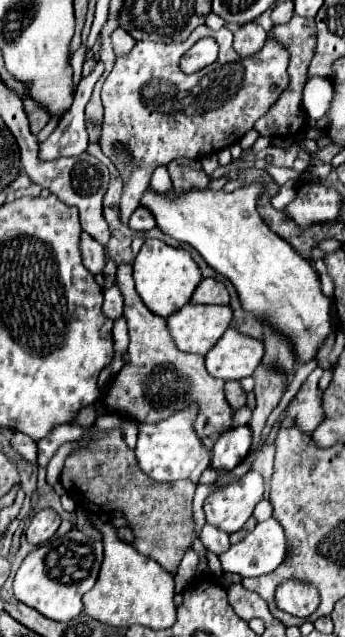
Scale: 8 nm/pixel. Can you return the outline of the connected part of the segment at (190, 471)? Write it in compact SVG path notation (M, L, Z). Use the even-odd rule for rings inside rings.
M187 407L183 411L177 411L167 421L155 423L155 425L139 425L139 439L135 447L135 457L145 475L149 475L153 481L177 481L177 479L189 479L195 485L199 483L199 477L205 467L211 465L209 451L199 443L199 437L193 429L193 417L195 409Z

